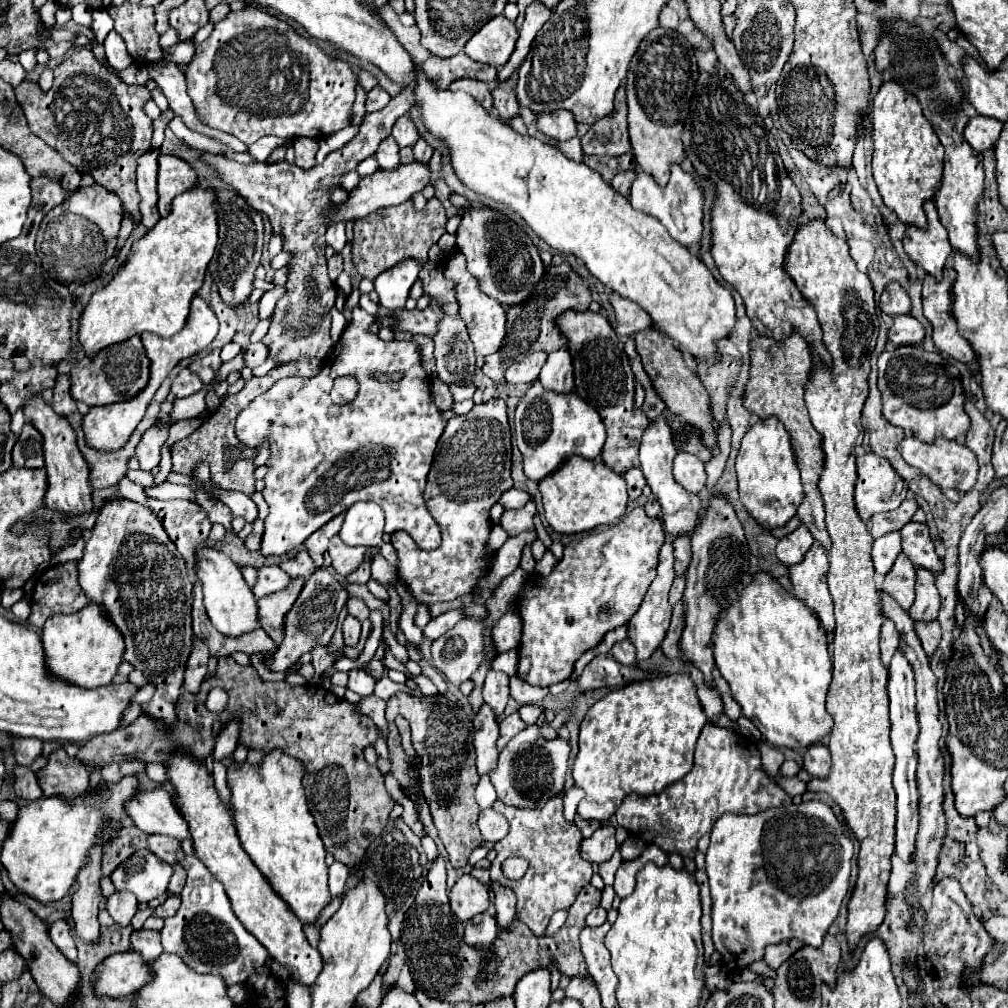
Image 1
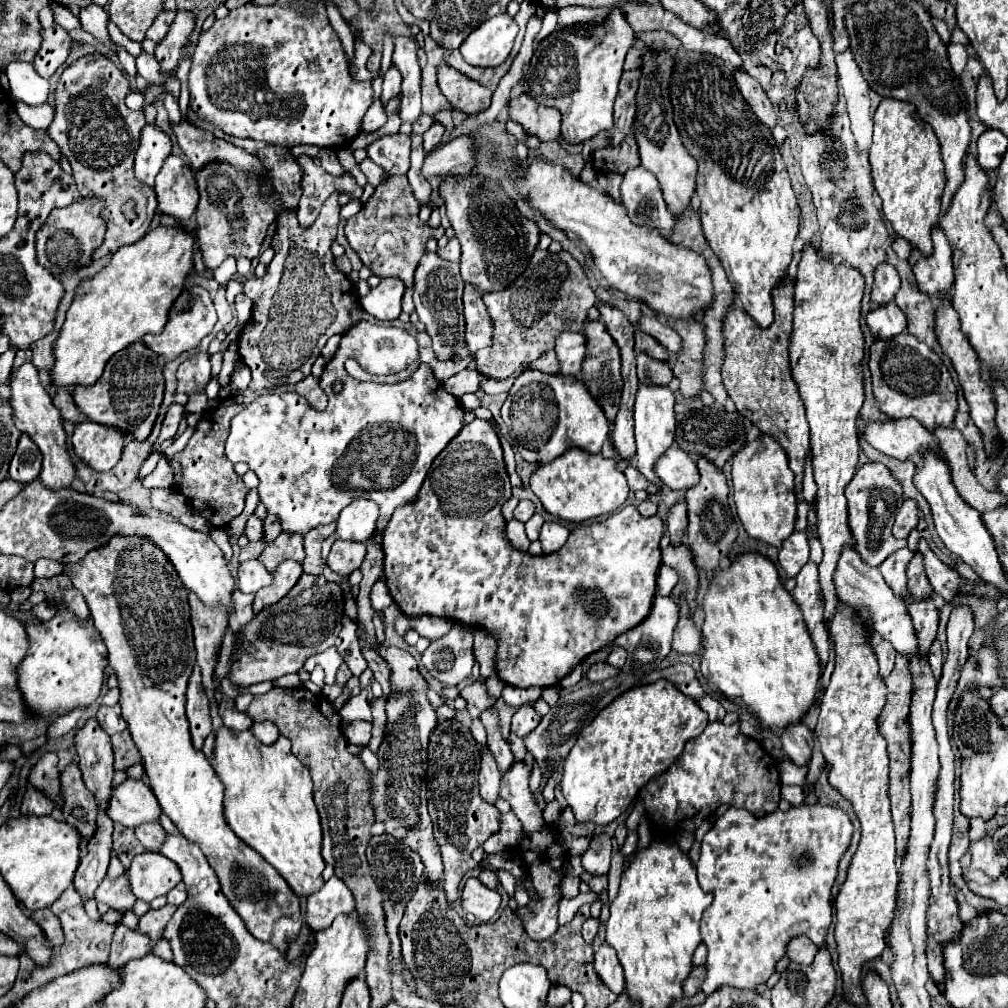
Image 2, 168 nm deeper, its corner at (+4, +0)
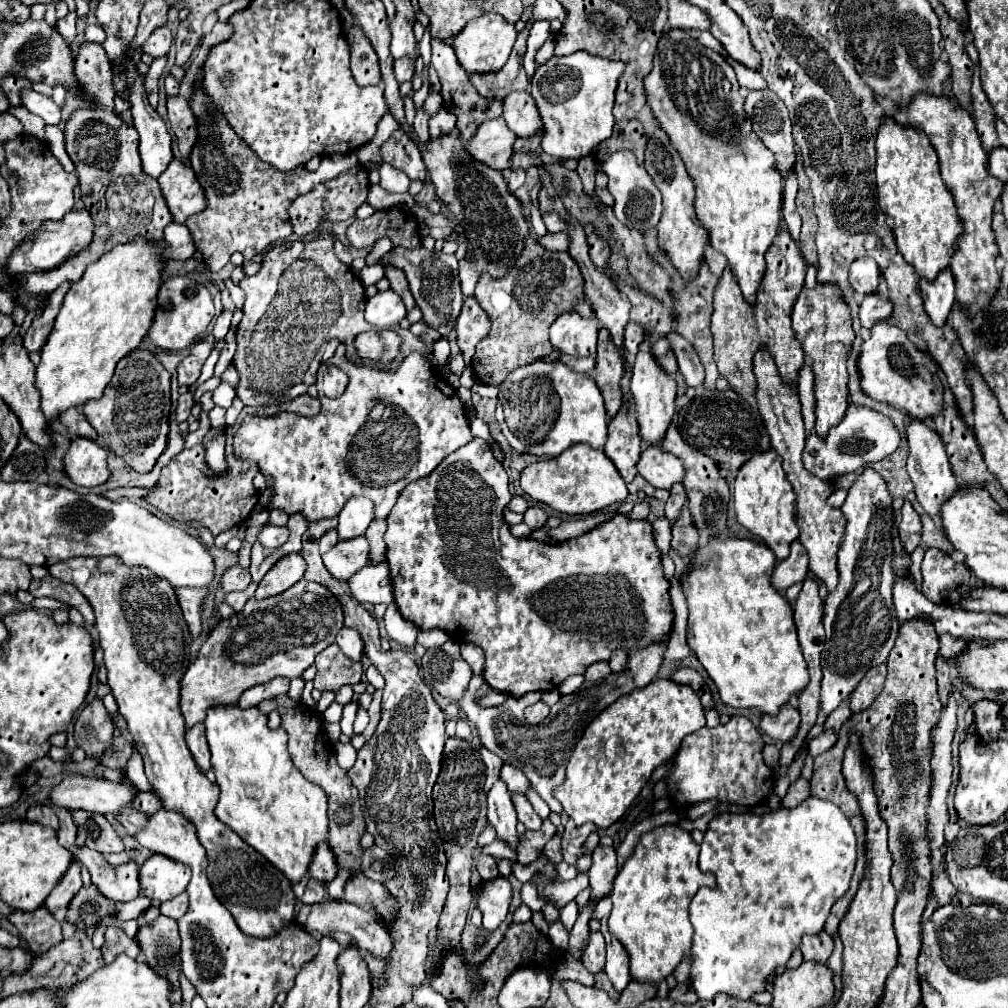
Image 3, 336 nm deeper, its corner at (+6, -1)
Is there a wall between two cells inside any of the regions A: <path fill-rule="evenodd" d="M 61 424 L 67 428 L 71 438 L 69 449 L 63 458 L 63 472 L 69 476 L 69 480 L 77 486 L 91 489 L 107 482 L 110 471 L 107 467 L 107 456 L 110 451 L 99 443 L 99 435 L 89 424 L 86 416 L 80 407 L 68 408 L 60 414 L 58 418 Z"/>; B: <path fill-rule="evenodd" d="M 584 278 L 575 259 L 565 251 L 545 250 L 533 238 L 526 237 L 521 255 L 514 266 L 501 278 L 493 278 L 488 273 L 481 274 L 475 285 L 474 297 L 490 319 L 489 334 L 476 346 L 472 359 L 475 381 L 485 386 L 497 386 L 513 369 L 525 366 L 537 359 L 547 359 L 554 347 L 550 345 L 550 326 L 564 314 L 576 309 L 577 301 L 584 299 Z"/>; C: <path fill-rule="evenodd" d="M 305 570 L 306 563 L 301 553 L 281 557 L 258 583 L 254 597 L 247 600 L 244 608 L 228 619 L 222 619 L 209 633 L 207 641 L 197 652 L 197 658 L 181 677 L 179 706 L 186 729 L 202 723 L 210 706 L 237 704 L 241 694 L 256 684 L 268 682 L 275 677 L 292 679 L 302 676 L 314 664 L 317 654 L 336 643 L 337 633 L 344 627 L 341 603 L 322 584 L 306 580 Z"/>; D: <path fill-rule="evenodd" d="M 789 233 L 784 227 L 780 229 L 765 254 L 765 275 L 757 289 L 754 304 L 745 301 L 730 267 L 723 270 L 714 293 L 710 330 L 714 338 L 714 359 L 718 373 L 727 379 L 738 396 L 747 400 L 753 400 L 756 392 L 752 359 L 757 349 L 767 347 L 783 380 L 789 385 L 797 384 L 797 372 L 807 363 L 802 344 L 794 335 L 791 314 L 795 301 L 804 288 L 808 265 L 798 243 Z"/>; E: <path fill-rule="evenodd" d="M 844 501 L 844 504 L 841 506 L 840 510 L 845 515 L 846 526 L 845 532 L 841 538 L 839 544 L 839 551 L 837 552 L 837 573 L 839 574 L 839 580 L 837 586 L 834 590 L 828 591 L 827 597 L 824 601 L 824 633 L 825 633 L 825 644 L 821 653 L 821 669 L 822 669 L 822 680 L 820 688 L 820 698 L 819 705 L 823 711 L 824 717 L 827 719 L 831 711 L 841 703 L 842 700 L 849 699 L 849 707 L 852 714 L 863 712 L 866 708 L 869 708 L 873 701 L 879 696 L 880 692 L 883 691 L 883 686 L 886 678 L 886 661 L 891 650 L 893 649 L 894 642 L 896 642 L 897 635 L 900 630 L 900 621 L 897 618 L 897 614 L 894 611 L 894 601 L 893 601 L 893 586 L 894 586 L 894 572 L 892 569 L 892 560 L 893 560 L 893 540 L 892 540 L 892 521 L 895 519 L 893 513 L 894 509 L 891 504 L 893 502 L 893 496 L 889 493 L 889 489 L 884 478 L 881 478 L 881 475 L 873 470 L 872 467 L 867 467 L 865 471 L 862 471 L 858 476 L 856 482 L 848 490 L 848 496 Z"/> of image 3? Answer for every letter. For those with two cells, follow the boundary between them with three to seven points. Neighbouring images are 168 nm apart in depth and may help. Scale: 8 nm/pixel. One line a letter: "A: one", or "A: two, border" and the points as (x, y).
A: two, border (71, 439), (78, 436), (98, 441)
B: one
C: two, border (304, 577), (280, 593), (260, 599), (254, 597)
D: one
E: two, border (885, 663), (883, 662), (873, 667), (857, 683), (849, 699)

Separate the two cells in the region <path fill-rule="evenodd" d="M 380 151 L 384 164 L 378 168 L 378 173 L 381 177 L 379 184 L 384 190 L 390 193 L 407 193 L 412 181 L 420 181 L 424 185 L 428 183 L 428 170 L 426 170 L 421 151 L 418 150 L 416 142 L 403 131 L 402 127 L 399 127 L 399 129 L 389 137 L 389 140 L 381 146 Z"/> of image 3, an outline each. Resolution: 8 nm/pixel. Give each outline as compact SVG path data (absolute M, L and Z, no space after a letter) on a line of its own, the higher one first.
M399 127L380 148L384 163L405 172L412 181L428 183L428 170L416 142Z
M388 163L382 164L378 170L381 177L379 184L384 190L390 193L407 193L409 191L409 185L412 183L412 180L409 179L409 176L405 172Z

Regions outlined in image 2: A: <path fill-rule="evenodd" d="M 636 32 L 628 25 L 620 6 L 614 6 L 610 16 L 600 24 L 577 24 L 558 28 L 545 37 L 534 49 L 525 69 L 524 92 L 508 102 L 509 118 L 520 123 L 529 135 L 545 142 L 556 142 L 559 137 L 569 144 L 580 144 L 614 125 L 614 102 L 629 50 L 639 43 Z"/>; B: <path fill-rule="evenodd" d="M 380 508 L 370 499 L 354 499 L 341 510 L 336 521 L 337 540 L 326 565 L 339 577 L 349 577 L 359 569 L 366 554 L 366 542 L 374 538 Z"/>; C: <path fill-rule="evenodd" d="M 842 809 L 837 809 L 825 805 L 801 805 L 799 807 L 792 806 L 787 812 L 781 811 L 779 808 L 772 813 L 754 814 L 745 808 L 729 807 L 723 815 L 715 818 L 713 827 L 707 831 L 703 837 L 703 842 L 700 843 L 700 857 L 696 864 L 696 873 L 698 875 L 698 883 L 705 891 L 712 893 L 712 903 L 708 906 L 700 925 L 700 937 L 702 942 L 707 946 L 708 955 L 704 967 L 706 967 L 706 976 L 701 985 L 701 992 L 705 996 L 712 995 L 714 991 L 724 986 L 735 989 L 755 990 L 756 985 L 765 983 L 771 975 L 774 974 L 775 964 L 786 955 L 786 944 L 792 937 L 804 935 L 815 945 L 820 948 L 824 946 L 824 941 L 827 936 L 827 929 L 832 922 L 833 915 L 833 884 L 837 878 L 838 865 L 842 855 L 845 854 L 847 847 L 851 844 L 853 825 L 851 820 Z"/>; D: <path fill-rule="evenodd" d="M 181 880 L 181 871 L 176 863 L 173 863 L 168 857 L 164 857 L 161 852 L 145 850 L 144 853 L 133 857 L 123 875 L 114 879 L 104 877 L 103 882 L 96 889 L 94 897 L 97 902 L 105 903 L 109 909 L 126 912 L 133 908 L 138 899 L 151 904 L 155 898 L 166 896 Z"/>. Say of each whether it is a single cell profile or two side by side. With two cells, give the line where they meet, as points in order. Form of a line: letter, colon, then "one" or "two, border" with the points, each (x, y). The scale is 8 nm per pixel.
A: two, border (524, 92), (539, 104), (555, 107), (559, 111), (561, 116), (560, 134), (562, 136)
B: two, border (337, 538), (351, 540), (365, 543)
C: one
D: two, border (125, 873), (129, 888), (137, 899)

